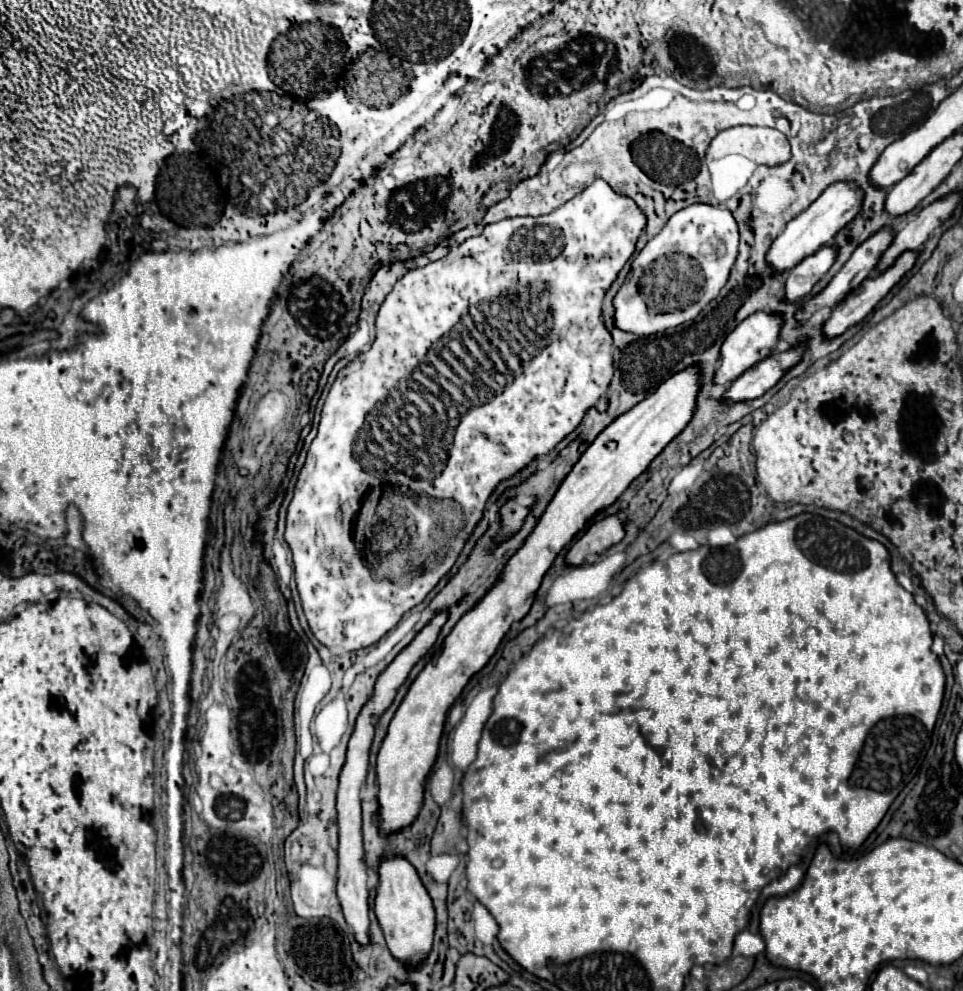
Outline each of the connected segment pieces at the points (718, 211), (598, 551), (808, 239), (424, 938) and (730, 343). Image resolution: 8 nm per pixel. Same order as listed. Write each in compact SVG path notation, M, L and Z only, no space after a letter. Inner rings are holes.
M694 203L670 217L670 221L664 225L664 229L652 237L646 247L636 255L632 263L632 277L626 277L622 289L614 297L616 307L616 325L622 331L638 333L638 335L650 335L660 333L670 327L676 327L684 321L694 319L726 285L730 277L730 269L738 257L738 223L730 209L720 205L708 205L708 203ZM652 281L660 281L660 285L652 285Z
M606 515L600 521L594 521L584 537L576 539L574 545L566 553L566 563L568 565L586 565L588 557L600 557L604 555L612 545L620 543L622 537L626 535L624 531L626 519L622 515Z
M836 181L836 183L832 183L830 187L824 189L824 193L806 211L802 211L798 217L794 217L786 225L786 231L770 247L770 253L766 255L766 261L770 261L770 265L776 271L792 269L804 257L818 251L822 245L830 243L836 237L836 233L842 231L860 213L862 201L864 201L864 191L854 181Z
M402 855L380 857L374 911L384 931L388 949L396 959L416 965L428 955L428 951L432 949L432 935L434 935L434 907L414 865L406 857Z
M758 311L754 315L750 315L746 321L742 321L724 341L722 345L722 363L716 369L716 377L714 383L718 385L726 385L728 381L734 381L736 377L740 377L746 369L750 369L752 365L756 365L758 361L762 361L766 355L770 355L770 351L776 347L780 331L784 325L784 317L780 313L770 313L770 311Z

